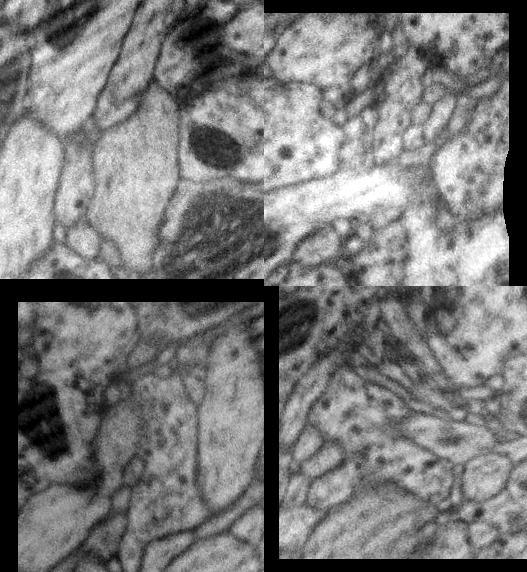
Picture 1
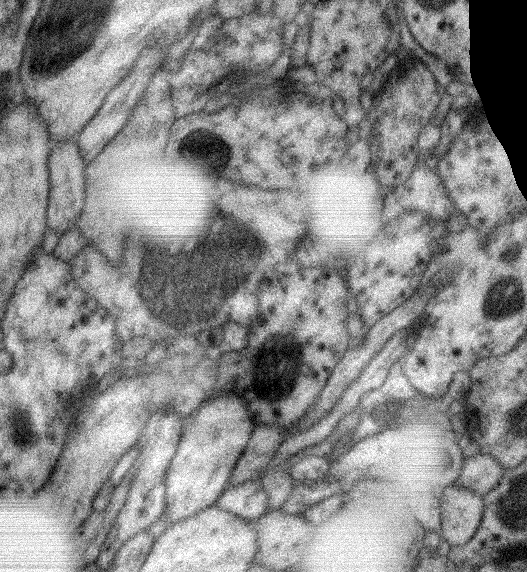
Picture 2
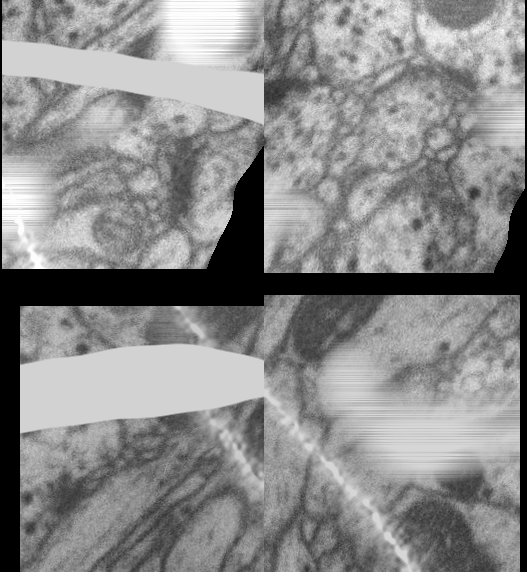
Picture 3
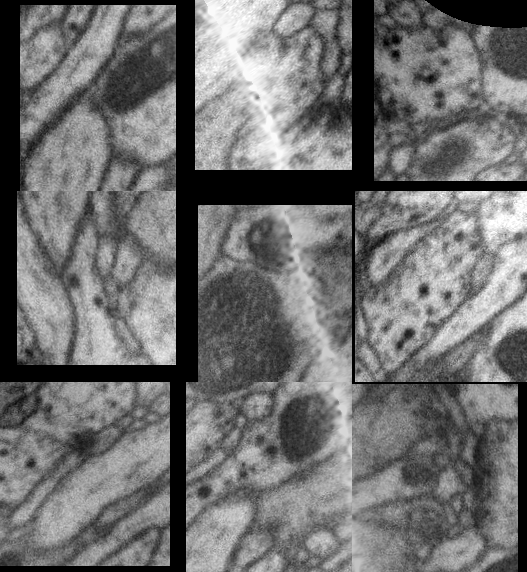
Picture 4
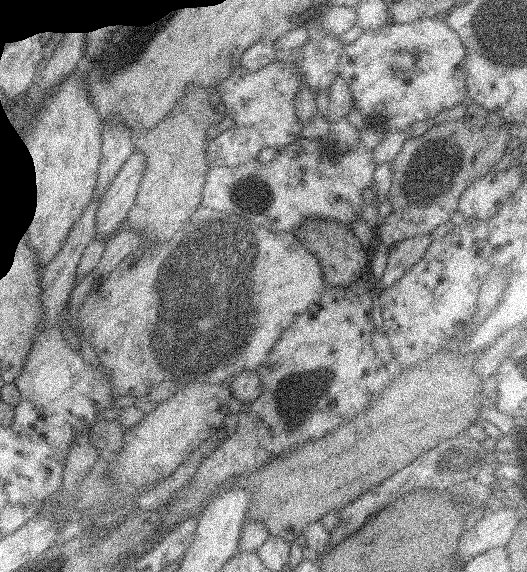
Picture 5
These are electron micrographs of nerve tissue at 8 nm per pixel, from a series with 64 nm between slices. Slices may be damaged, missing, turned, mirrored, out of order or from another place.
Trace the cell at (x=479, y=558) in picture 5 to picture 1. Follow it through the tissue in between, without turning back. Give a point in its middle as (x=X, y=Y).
(x=485, y=478)

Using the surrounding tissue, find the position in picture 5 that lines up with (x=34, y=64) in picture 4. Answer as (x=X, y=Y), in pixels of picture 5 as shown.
(x=15, y=76)

